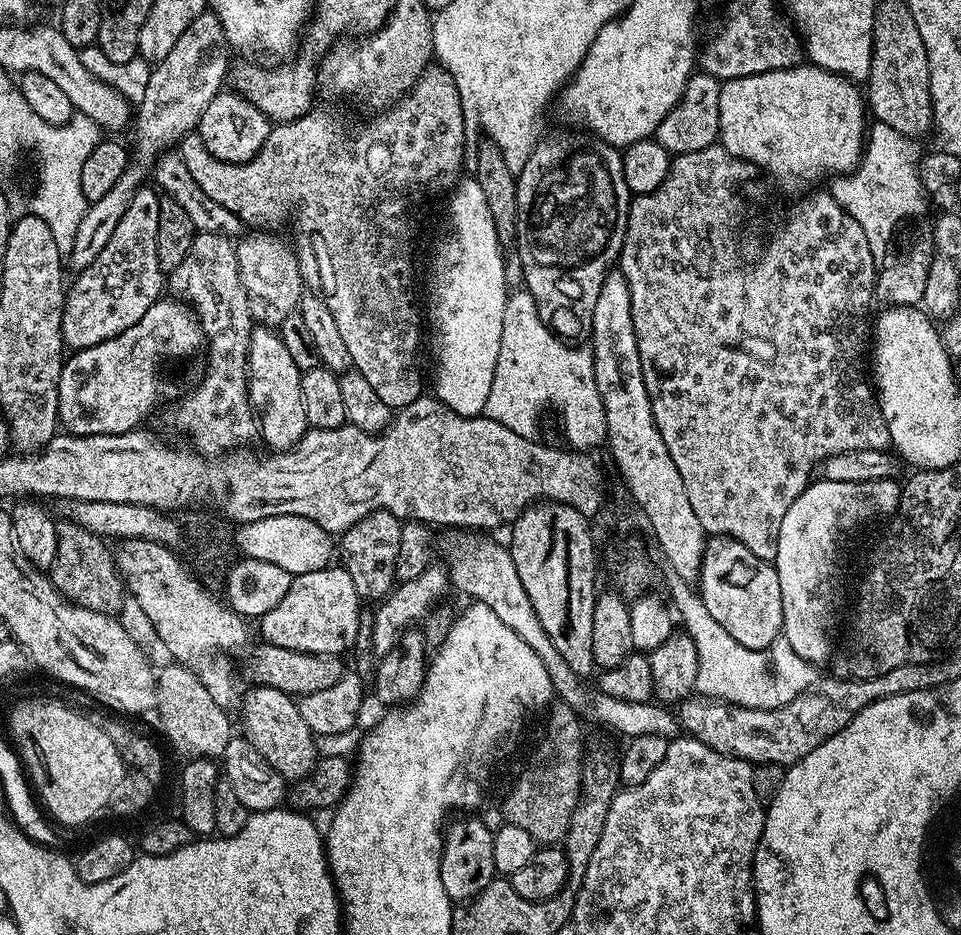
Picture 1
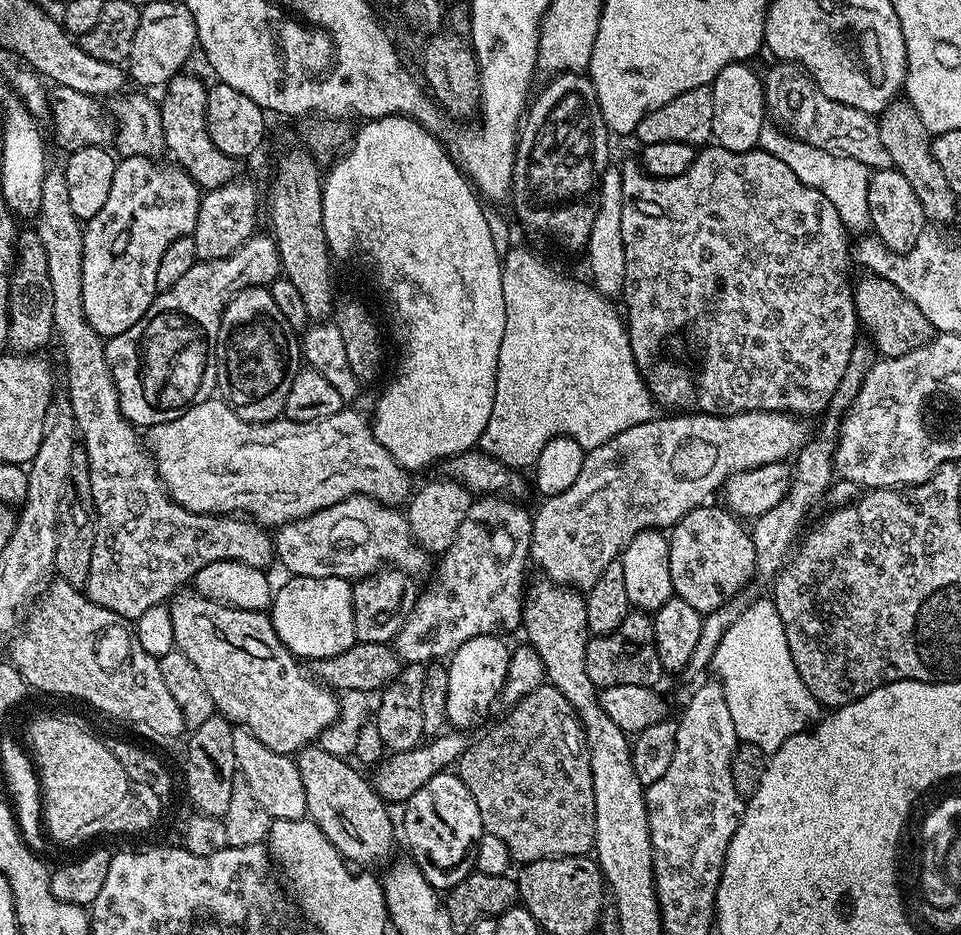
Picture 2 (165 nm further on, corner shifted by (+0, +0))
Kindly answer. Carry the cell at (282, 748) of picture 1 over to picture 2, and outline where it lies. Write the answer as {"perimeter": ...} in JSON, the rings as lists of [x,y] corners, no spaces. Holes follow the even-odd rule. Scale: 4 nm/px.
{"perimeter":[[[316,744],[308,745],[299,750],[295,761],[306,789],[309,819],[313,820],[319,829],[326,834],[326,838],[330,839],[331,844],[339,850],[345,860],[353,865],[360,864],[356,866],[364,868],[375,868],[374,866],[386,861],[394,850],[396,836],[398,840],[398,830],[397,827],[396,830],[394,828],[387,803],[381,799],[371,781],[366,776],[363,777],[355,765],[350,766],[347,759],[328,754]]]}

